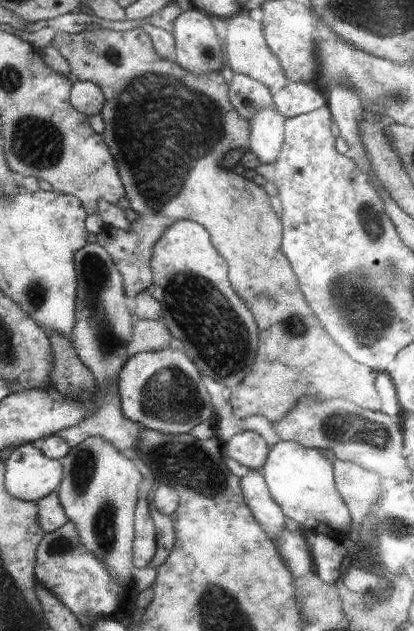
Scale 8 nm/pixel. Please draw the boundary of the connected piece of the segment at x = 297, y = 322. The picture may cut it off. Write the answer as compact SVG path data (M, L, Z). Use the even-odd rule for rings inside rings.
M95 25L76 34L58 31L52 46L67 60L71 78L93 81L105 93L105 105L101 111L105 131L102 134L107 135L107 143L111 143L111 151L115 151L115 159L119 159L118 174L123 175L123 185L127 183L129 207L137 213L137 218L130 222L128 230L105 226L97 234L97 243L107 250L122 275L126 296L137 297L139 292L151 290L153 276L150 263L156 243L174 221L191 219L203 223L203 227L211 231L215 247L219 247L219 253L227 259L227 263L231 263L231 283L235 283L235 291L239 291L243 303L247 303L247 307L255 311L255 319L259 319L259 351L251 367L253 375L245 377L241 385L232 389L229 403L233 417L242 420L259 414L273 423L305 395L315 395L321 399L343 397L359 403L359 407L379 411L381 399L375 391L375 371L343 353L309 309L297 285L290 260L283 257L281 221L269 205L269 194L253 181L223 167L223 157L231 150L249 151L252 131L250 123L237 115L223 76L192 74L174 59L159 57L151 38L141 27L114 31ZM219 141L225 141L225 147L217 147Z

